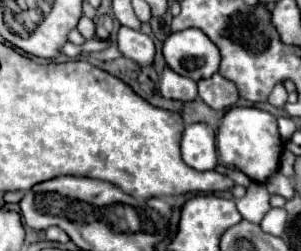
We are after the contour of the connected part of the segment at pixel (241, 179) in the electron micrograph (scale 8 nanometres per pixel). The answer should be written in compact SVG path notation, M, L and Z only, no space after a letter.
M217 165L216 170L219 173L226 174L226 175L230 176L238 185L247 187L251 183L251 180L245 174L243 174L241 171L232 170L232 169L229 169L227 167L224 167L221 165Z

